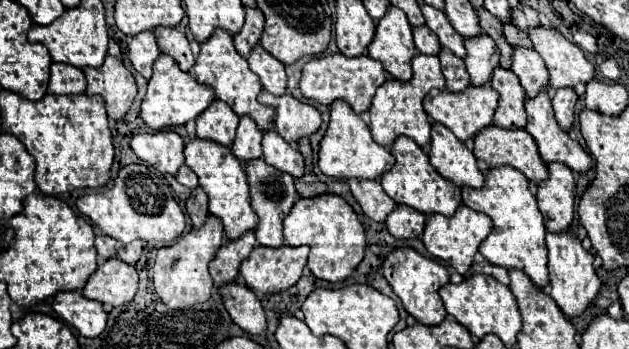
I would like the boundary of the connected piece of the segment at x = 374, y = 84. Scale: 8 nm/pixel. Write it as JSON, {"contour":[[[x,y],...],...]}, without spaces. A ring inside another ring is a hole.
{"contour":[[[336,52],[332,56],[316,56],[302,68],[300,78],[300,92],[304,98],[320,102],[324,106],[330,106],[334,100],[344,100],[350,104],[350,108],[356,114],[368,112],[374,92],[386,82],[384,68],[372,60],[370,56],[358,56],[358,58],[346,58],[344,54]]]}

